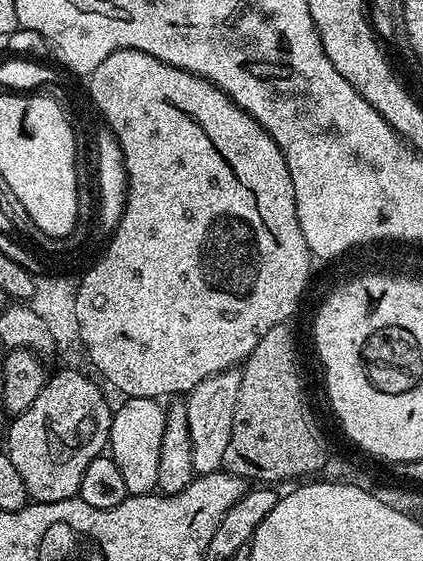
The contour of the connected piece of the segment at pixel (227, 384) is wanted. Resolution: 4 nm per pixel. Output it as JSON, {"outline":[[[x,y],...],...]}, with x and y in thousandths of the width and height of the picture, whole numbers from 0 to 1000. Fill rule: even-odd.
{"outline":[[[560,654],[482,674],[437,708],[444,731],[444,774],[454,781],[454,831],[466,847],[501,845],[525,834],[530,802],[539,802],[539,781],[548,781],[548,745],[558,738],[558,717],[567,709],[572,665]]]}

